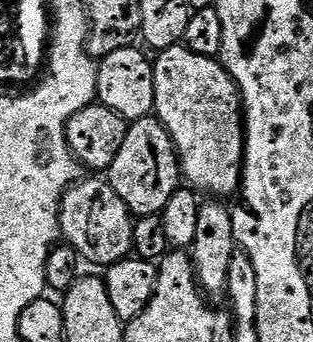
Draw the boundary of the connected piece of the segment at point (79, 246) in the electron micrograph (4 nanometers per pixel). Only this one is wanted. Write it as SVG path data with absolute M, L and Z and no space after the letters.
M87 178L91 179L77 181L63 195L63 200L59 203L59 229L62 238L86 262L88 259L91 263L110 265L132 254L131 242L135 228L133 213L125 205L125 201L117 197L106 178Z

